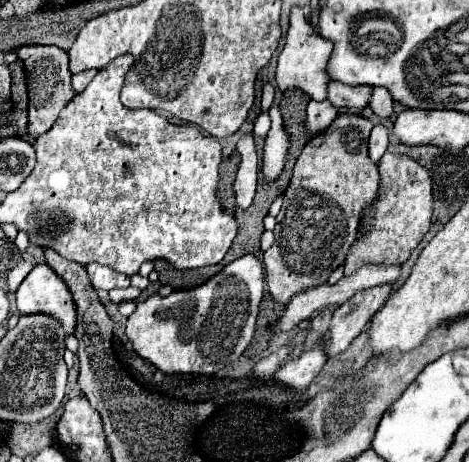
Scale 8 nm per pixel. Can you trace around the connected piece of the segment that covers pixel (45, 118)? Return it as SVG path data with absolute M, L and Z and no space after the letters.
M26 45L18 49L18 57L24 61L26 67L26 81L28 81L28 135L38 139L58 119L58 113L64 105L68 105L74 99L74 89L70 85L70 69L68 69L68 53L60 47L44 47L44 45Z

